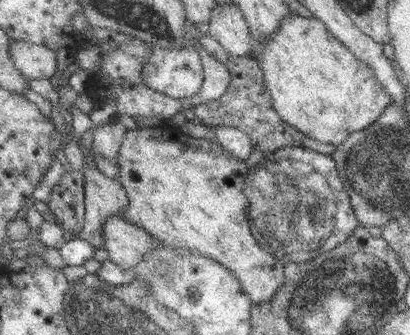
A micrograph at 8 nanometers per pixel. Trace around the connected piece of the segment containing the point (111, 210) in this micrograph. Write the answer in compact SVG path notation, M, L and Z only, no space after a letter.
M86 160L81 172L85 182L85 225L78 236L96 249L103 248L103 224L109 216L119 216L129 198L119 181L105 176L98 167L90 168Z

